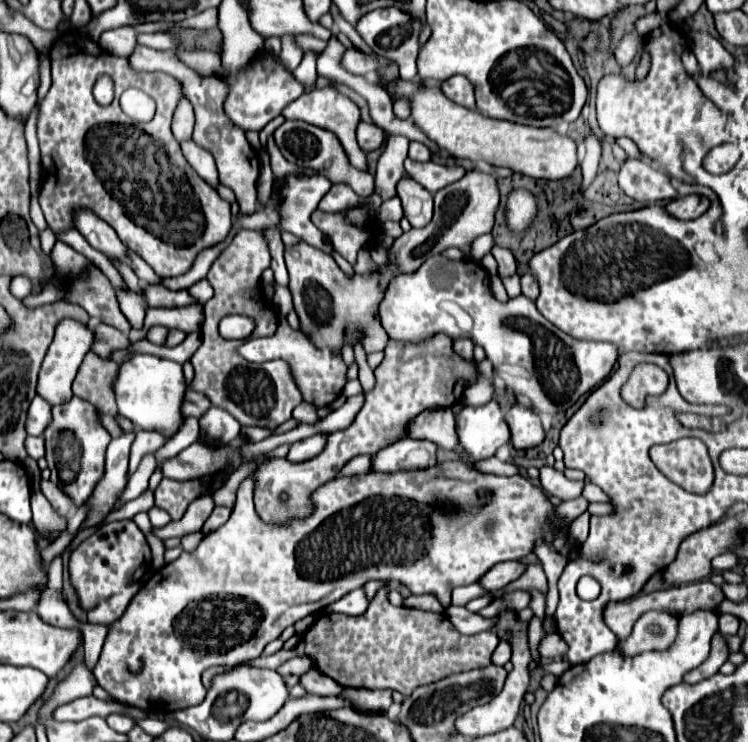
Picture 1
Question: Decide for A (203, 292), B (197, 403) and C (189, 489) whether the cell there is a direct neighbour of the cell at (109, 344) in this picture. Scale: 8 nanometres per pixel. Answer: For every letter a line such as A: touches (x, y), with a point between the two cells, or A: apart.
A: apart
B: apart
C: apart

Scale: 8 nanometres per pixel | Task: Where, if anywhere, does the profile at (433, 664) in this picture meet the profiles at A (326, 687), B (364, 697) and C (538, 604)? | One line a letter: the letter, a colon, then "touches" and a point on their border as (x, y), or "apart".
A: touches (334, 680)
B: touches (370, 689)
C: apart

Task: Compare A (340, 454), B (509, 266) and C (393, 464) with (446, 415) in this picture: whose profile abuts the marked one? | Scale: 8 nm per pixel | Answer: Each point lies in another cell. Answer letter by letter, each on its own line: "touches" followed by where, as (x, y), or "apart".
A: touches (421, 413)
B: apart
C: touches (425, 440)

